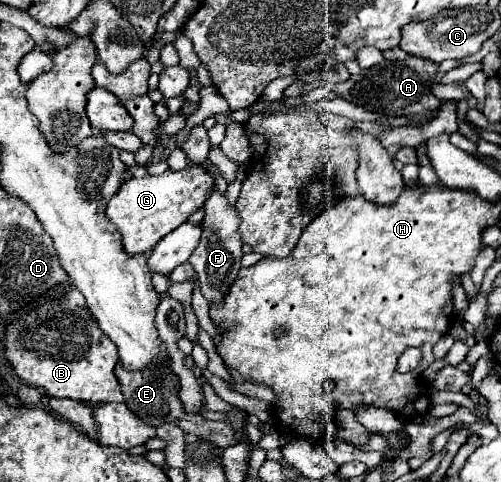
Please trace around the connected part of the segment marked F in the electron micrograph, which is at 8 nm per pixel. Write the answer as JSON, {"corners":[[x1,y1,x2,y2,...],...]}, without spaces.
{"corners":[[217,187,211,189,203,209,205,209,205,217,201,221,201,229,203,229,201,243,189,257,189,263,193,265,193,269,199,275,203,297,211,303,219,303,223,299,223,293,229,289,227,285,231,285,235,281,237,271,241,267,243,243,241,243,241,233,239,233,239,213,237,213,235,205,229,203,227,195,217,191]]}

